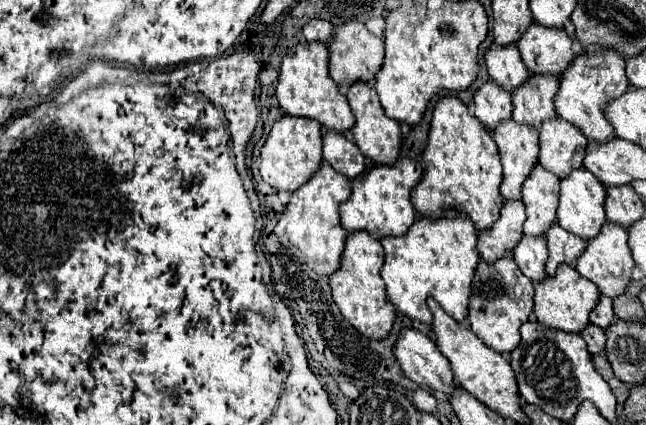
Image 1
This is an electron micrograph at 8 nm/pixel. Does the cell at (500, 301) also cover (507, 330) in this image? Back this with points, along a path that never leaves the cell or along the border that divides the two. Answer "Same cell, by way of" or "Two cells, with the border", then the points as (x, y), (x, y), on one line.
Same cell, by way of (513, 318), (510, 330)

